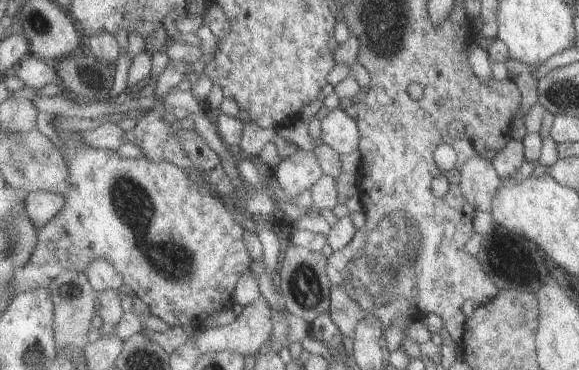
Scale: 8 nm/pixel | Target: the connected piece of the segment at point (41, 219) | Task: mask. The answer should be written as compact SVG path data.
M40 190L29 192L25 203L31 221L41 229L63 209L65 197L53 191Z

